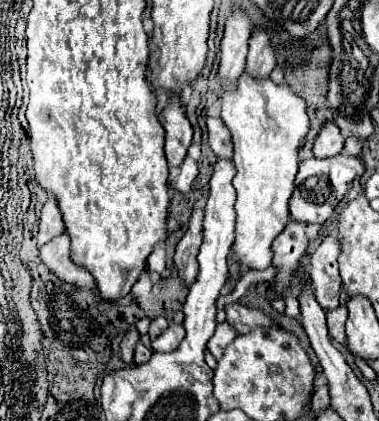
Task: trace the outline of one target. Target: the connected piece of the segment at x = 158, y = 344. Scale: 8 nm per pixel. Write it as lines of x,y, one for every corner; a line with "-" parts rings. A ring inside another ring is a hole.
170,323
170,327
156,341
152,341
154,351
174,351
174,349
178,349
184,333
186,333
186,329
182,329
182,325

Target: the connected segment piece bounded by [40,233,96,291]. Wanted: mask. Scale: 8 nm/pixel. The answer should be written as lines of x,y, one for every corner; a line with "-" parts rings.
62,233
60,237
44,245
40,249
40,259
60,281
68,281
68,285
78,285
80,289
90,289
90,291
96,289
94,277
86,269
80,269
72,263
68,235

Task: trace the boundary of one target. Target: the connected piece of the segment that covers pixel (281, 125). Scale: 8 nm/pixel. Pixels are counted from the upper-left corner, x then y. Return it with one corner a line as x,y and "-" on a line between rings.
246,73
238,81
238,89
232,93
226,93
222,97
222,113
220,117
232,131
234,141
234,163
236,163
236,177
232,179
232,185
236,187
238,199
236,199
236,241
232,245
234,261
242,269
256,269
264,271
272,265
272,241
276,235
282,233
282,229
290,221
290,195
294,191
294,177
298,173
298,147
300,141
308,133
308,115
306,115
306,103
292,93
288,85
274,85
270,79
254,81

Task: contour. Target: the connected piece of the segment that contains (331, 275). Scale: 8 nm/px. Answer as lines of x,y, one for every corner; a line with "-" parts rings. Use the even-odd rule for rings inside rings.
328,233
322,241
322,245
312,255
310,263
310,277
314,285
316,301
322,305
324,311
330,311
340,305
340,273
338,273
338,241
334,233

